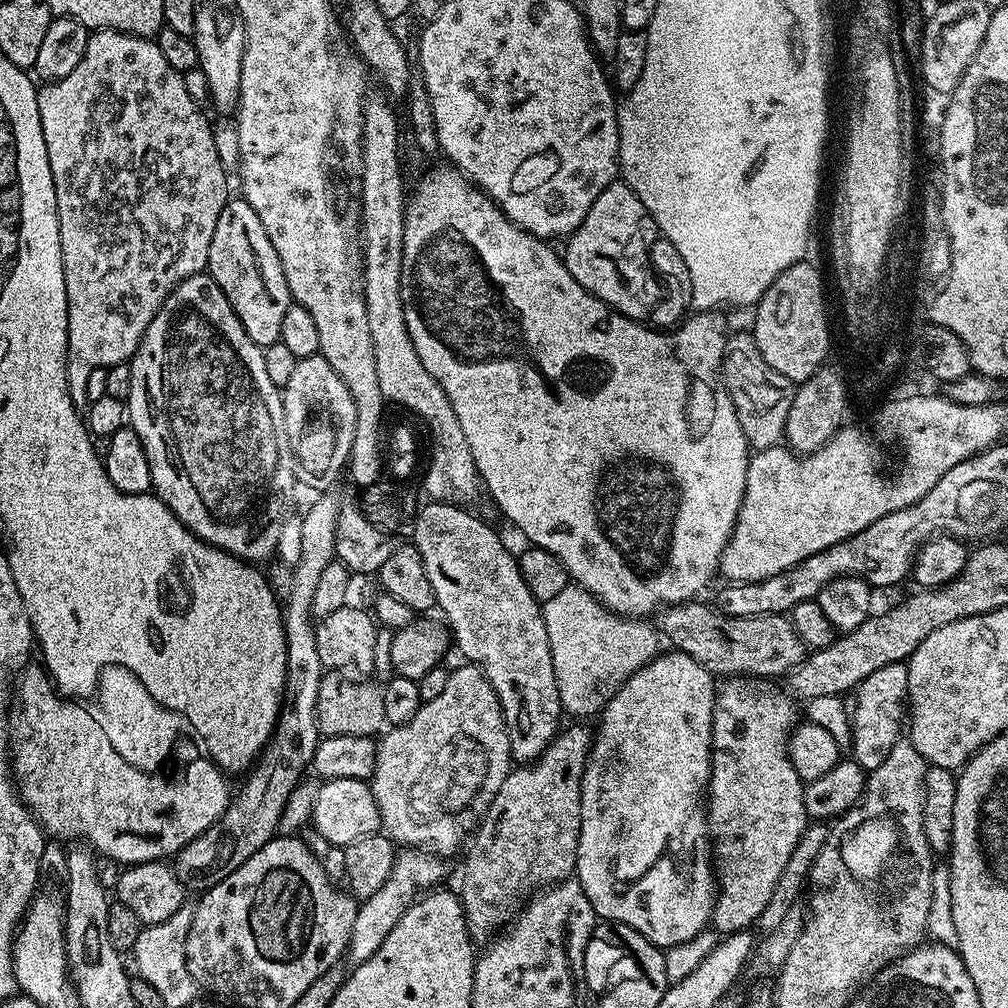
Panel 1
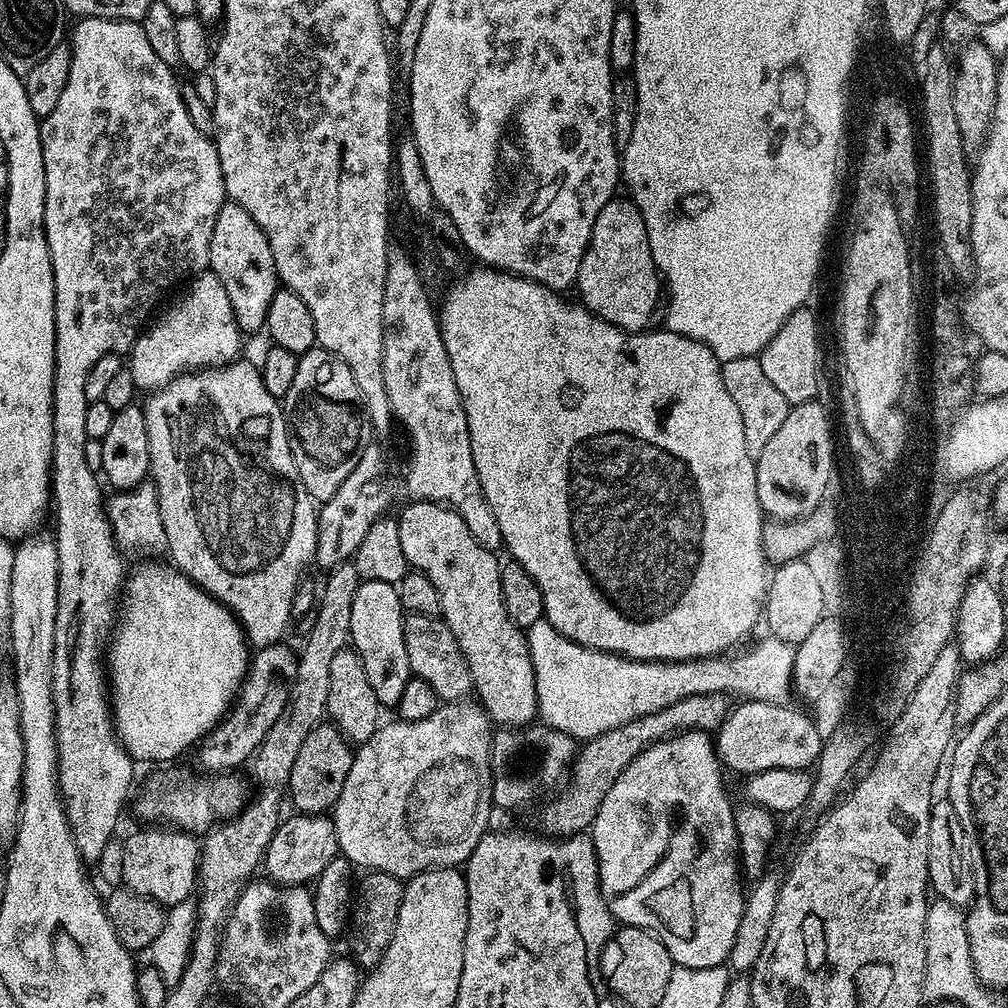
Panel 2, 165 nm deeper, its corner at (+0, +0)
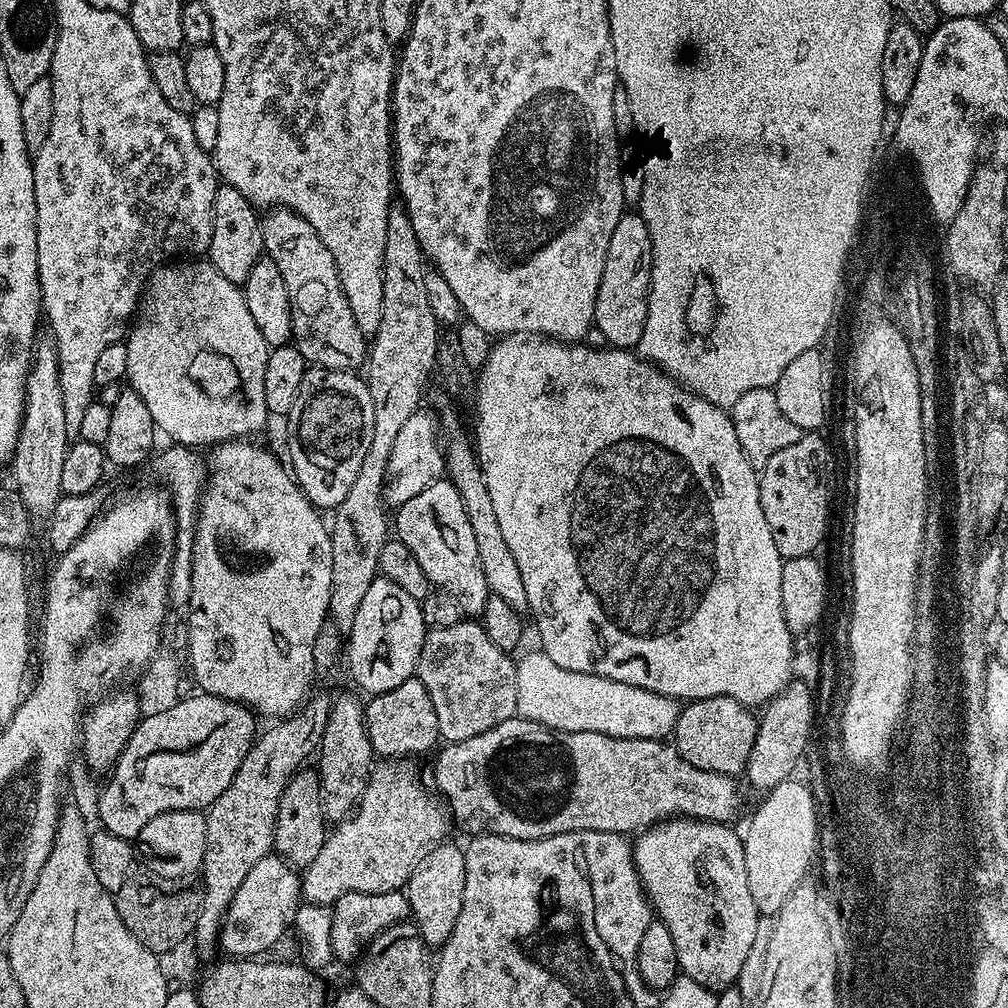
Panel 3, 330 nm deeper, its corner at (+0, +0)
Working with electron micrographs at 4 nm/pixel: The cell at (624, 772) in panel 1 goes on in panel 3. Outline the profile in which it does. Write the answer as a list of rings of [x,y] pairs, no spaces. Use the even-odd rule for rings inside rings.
[[[673,818],[639,833],[634,840],[632,857],[659,923],[667,926],[674,938],[680,972],[713,990],[733,987],[752,956],[752,947],[760,936],[762,923],[758,906],[754,906],[754,894],[750,894],[750,882],[746,878],[746,854],[741,833],[736,833],[728,824]]]

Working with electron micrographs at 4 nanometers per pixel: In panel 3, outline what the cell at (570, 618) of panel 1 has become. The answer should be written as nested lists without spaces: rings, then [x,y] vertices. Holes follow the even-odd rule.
[[[542,650],[528,652],[516,660],[516,681],[518,702],[516,711],[525,720],[533,720],[554,728],[558,732],[597,732],[614,738],[642,738],[643,740],[664,740],[673,735],[680,717],[681,705],[669,696],[656,694],[645,688],[630,686],[626,682],[614,682],[605,676],[582,674],[574,670],[562,670]]]

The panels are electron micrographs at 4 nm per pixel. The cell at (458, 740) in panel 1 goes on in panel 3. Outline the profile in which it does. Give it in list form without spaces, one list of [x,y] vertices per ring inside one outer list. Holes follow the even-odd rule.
[[[388,758],[383,762],[377,763],[373,767],[364,791],[360,793],[359,801],[354,811],[347,818],[339,821],[335,825],[336,828],[327,833],[324,838],[322,850],[318,850],[318,858],[314,858],[314,862],[310,862],[308,867],[302,872],[302,896],[309,904],[323,904],[332,906],[340,895],[346,894],[348,891],[365,892],[368,895],[380,895],[383,892],[395,892],[403,889],[408,883],[410,874],[414,870],[414,866],[418,866],[418,862],[422,862],[422,858],[426,858],[426,854],[430,854],[430,850],[434,850],[440,844],[445,843],[449,839],[448,824],[450,828],[450,809],[439,795],[430,793],[424,789],[424,784],[420,781],[420,776],[416,773],[416,768],[411,759],[408,758]]]

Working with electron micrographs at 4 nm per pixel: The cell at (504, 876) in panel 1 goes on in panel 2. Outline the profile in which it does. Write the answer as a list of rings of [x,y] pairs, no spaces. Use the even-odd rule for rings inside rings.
[[[726,692],[696,694],[674,702],[654,714],[646,714],[642,718],[636,718],[634,722],[626,722],[614,730],[606,730],[606,734],[598,734],[593,740],[583,741],[582,747],[576,753],[576,759],[572,762],[570,779],[566,787],[555,799],[548,802],[553,804],[543,805],[545,808],[540,816],[540,824],[545,829],[541,829],[552,838],[587,833],[591,829],[592,819],[596,817],[602,806],[602,798],[606,798],[618,774],[622,774],[622,770],[630,766],[632,759],[642,749],[656,744],[659,740],[666,740],[677,732],[715,730],[727,718],[733,707],[733,697]]]

